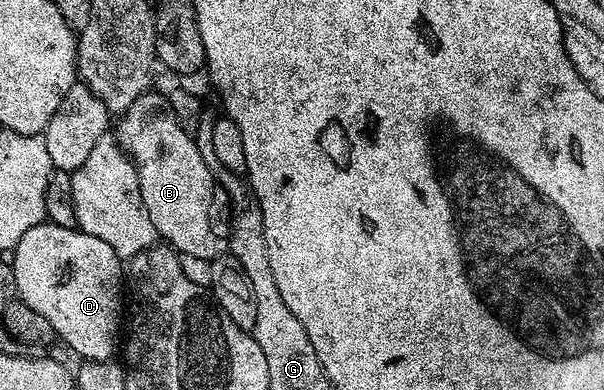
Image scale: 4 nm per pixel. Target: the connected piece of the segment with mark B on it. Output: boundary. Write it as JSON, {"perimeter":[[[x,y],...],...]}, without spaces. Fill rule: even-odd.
{"perimeter":[[[153,93],[141,94],[139,100],[116,119],[117,143],[133,159],[143,204],[158,235],[178,255],[218,258],[229,248],[231,218],[219,197],[213,169],[203,160],[196,137],[190,131],[188,134],[182,119],[173,114],[168,97],[164,93]]]}

